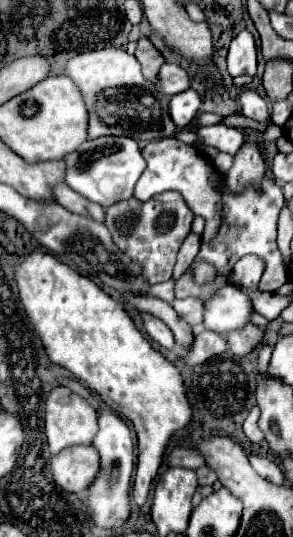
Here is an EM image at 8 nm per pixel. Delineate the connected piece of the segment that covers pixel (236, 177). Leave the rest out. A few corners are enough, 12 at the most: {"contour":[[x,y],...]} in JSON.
{"contour":[[245,141],[225,173],[227,187],[241,191],[265,177],[255,141]]}

